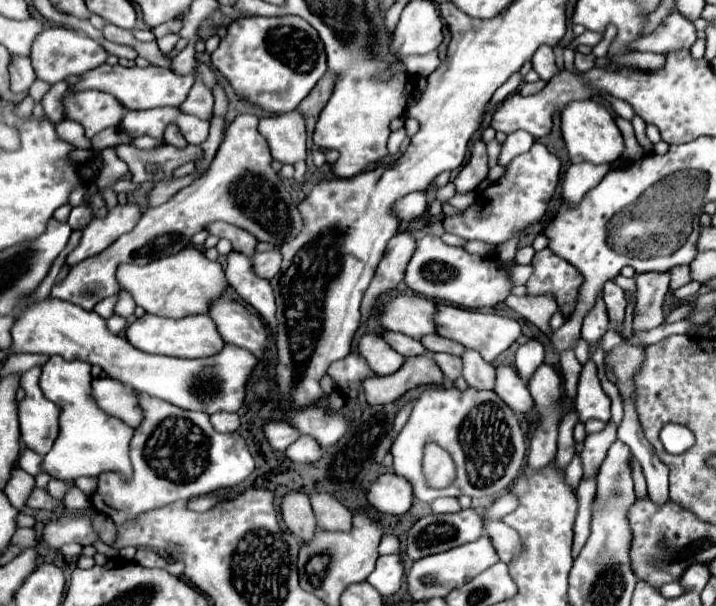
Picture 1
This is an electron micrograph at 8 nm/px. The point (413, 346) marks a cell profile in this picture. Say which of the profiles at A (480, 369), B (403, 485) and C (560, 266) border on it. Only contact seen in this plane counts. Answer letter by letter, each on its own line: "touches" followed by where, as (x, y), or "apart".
A: apart
B: apart
C: apart

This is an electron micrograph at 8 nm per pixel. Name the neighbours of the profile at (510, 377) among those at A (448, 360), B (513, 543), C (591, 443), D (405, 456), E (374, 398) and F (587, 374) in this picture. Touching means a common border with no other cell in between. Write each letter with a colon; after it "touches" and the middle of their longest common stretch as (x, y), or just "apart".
A: apart
B: apart
C: apart
D: touches (505, 402)
E: apart
F: apart

